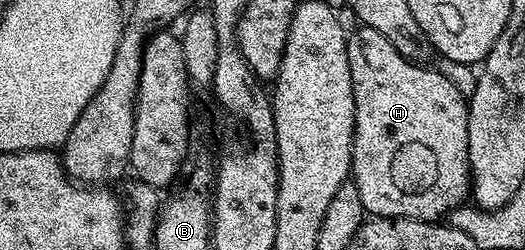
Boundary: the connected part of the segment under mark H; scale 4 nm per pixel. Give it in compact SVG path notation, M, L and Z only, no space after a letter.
M362 27L348 37L351 82L355 94L355 126L353 127L352 183L359 190L366 213L370 217L398 216L412 220L440 221L453 208L466 203L471 192L466 97L433 68L420 68L420 63L407 60L383 34Z

